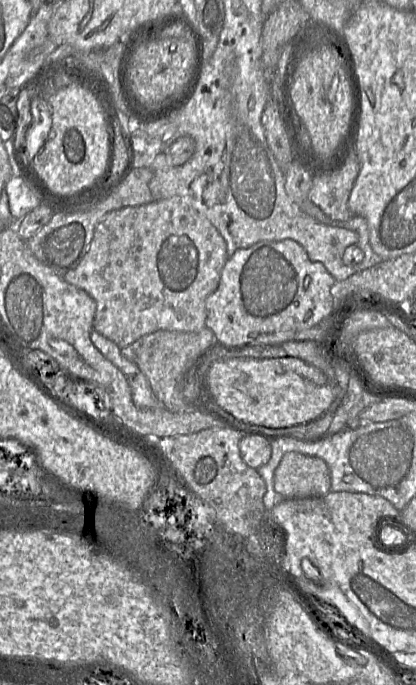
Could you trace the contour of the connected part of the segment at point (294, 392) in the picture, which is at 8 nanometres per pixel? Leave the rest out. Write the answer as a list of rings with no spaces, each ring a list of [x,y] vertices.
[[[293,357],[275,359],[229,358],[214,362],[206,384],[218,406],[238,425],[286,428],[323,415],[335,400],[335,387],[317,368]]]

